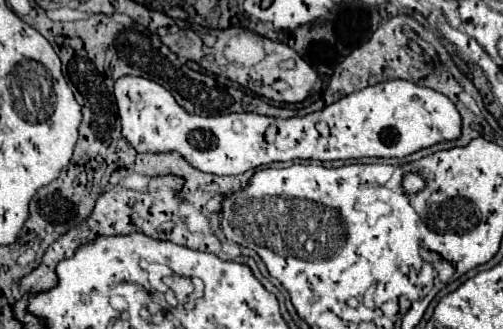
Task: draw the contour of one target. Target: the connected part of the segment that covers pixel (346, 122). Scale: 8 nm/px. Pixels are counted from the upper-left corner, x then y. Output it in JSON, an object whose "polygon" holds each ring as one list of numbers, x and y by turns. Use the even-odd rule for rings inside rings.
{"polygon":[[121,77,115,81,115,99,117,111,123,125,123,137,135,147,139,153,179,153,187,163,191,163,197,171,213,173,213,175,237,175,249,169,257,169,261,165,293,161,293,159,315,159,315,161,335,161,335,159,361,159,361,157,405,157,423,147,431,147,439,141,451,141,461,135,461,115,445,95,419,87,405,79,383,81,361,91,349,93,339,101,323,107,321,111,291,117,291,119,275,119,253,113,229,113,219,117,201,117,187,113,175,97,155,81,145,77],[267,129,273,139,267,139]]}

